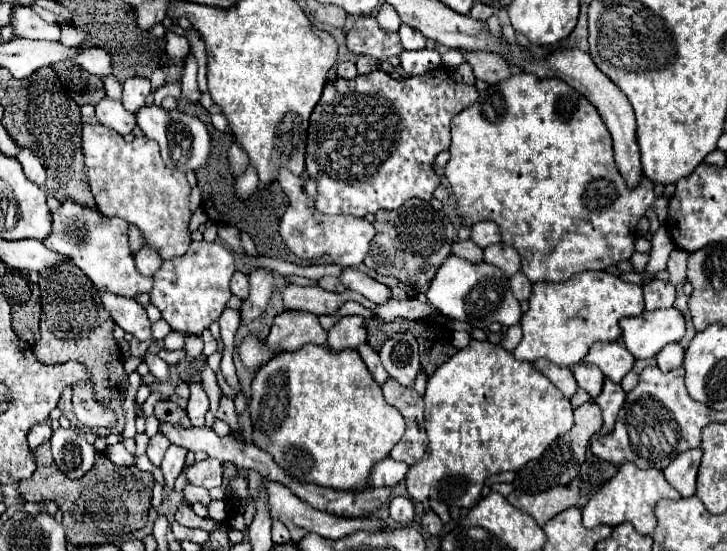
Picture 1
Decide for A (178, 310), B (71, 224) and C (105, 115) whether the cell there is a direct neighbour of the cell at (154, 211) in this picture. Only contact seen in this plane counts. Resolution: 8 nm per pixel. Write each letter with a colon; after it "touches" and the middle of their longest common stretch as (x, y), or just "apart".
A: touches (180, 254)
B: touches (112, 215)
C: touches (108, 127)

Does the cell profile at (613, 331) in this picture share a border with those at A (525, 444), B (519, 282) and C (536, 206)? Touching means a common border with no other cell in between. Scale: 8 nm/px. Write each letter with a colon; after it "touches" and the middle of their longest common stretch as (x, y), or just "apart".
A: touches (519, 359)
B: touches (531, 291)
C: touches (568, 278)

